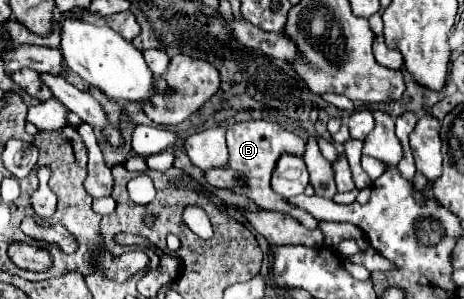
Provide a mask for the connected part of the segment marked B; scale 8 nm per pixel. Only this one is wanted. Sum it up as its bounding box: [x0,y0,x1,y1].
[204,118,320,230]

